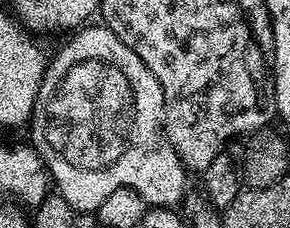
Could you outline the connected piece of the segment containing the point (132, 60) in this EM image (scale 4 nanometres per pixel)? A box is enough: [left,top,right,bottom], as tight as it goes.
[32,26,187,212]

